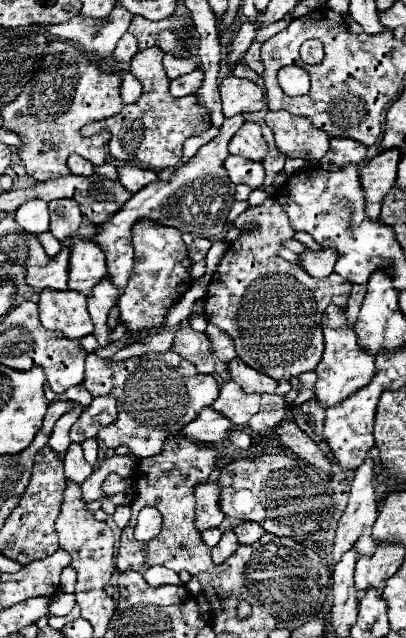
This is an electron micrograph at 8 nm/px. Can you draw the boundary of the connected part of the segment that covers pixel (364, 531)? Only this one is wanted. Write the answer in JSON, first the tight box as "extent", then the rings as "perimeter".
{"extent":[332,458,378,562],"perimeter":[[[366,458],[364,464],[356,470],[356,478],[352,482],[350,488],[350,502],[336,526],[336,538],[332,544],[332,558],[334,562],[338,562],[338,558],[342,558],[350,548],[354,548],[358,552],[358,556],[372,556],[376,550],[376,544],[372,540],[372,526],[374,520],[378,516],[378,502],[374,498],[374,488],[372,488],[372,474],[374,474],[374,460]]]}

